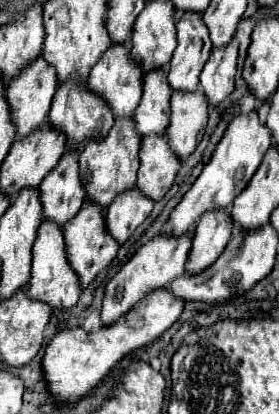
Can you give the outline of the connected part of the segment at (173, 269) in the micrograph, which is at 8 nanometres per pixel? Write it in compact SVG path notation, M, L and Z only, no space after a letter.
M185 234L179 240L171 238L171 236L157 236L151 242L143 244L133 254L133 258L119 270L119 274L115 278L111 278L109 284L107 284L105 300L103 300L103 310L101 310L101 322L103 322L103 326L115 324L135 304L139 304L141 300L145 300L155 290L169 288L171 282L185 272L185 262L187 262L189 248L191 248L191 234Z

